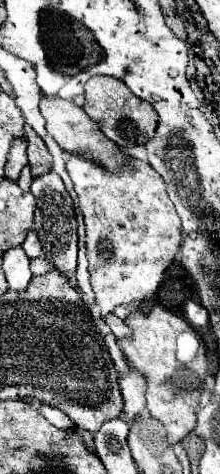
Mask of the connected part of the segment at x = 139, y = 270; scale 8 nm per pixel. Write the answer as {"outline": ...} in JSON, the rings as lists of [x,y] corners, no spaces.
{"outline":[[[66,155],[66,169],[74,181],[74,191],[78,193],[80,209],[86,223],[86,249],[90,261],[92,289],[96,293],[96,303],[102,309],[102,315],[112,313],[120,303],[134,303],[144,299],[144,289],[150,289],[150,295],[158,291],[164,271],[174,261],[180,243],[182,229],[180,217],[166,193],[164,179],[144,161],[126,155],[126,165],[120,171],[106,169],[94,161],[82,159],[78,155]]]}

